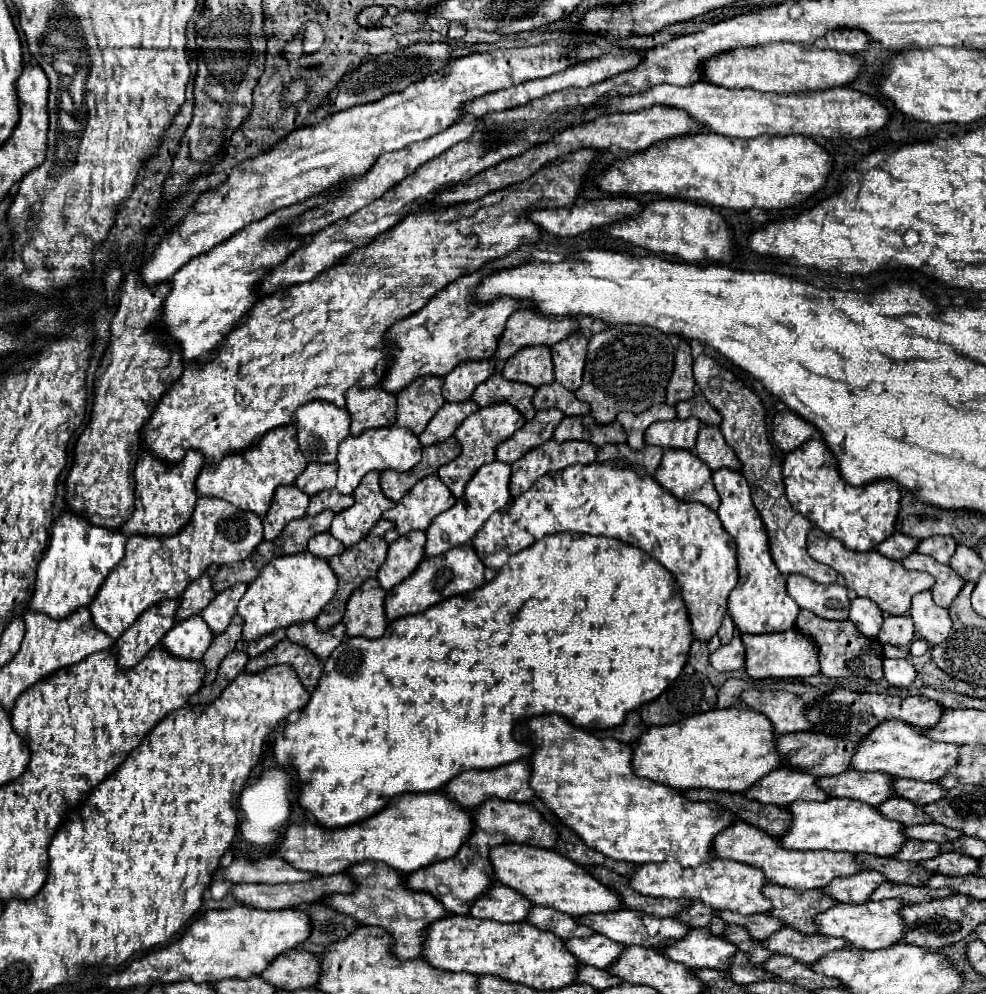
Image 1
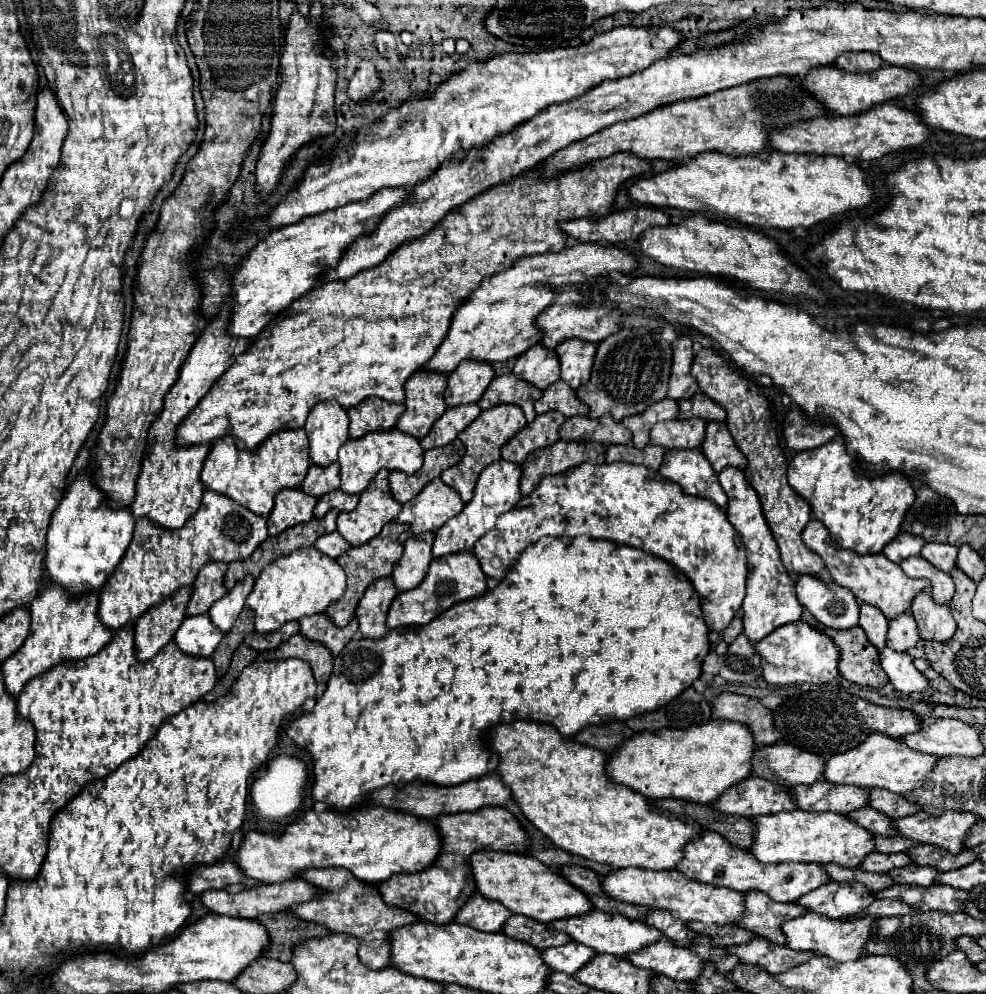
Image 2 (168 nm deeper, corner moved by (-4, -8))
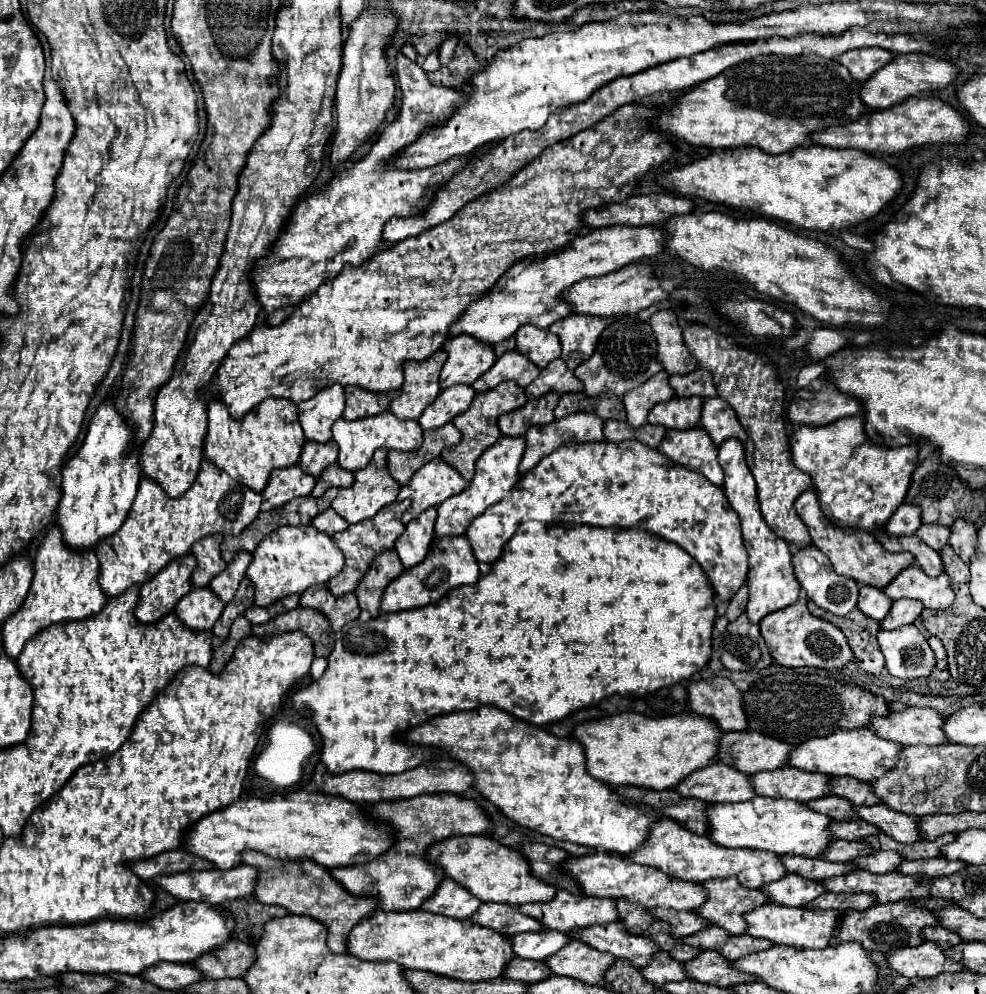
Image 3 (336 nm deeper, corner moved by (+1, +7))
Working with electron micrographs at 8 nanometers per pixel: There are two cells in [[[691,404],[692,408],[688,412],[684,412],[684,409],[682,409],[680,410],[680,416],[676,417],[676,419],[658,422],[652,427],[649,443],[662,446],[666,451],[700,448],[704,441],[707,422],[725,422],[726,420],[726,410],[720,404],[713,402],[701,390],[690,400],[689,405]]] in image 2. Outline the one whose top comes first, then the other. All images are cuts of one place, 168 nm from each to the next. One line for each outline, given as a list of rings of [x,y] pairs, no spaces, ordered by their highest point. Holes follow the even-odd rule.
[[[701,390],[690,400],[689,405],[691,404],[692,408],[688,412],[684,412],[684,409],[680,410],[681,419],[698,417],[705,422],[725,422],[726,420],[726,410],[720,404],[713,402]]]
[[[701,418],[658,422],[650,431],[649,443],[667,450],[700,448],[704,441],[707,422]]]

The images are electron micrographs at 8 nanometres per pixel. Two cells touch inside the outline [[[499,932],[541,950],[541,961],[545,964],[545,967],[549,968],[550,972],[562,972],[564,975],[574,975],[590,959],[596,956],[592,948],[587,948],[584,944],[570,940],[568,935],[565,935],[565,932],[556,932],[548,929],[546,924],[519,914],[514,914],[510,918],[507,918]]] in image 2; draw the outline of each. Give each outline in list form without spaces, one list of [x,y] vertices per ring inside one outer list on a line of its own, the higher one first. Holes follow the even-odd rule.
[[[514,914],[507,918],[499,932],[514,940],[530,944],[530,946],[538,950],[558,947],[568,944],[570,941],[565,932],[556,932],[548,929],[546,924],[519,914]]]
[[[570,940],[568,944],[541,950],[541,961],[549,971],[574,975],[582,966],[596,956],[592,948]]]

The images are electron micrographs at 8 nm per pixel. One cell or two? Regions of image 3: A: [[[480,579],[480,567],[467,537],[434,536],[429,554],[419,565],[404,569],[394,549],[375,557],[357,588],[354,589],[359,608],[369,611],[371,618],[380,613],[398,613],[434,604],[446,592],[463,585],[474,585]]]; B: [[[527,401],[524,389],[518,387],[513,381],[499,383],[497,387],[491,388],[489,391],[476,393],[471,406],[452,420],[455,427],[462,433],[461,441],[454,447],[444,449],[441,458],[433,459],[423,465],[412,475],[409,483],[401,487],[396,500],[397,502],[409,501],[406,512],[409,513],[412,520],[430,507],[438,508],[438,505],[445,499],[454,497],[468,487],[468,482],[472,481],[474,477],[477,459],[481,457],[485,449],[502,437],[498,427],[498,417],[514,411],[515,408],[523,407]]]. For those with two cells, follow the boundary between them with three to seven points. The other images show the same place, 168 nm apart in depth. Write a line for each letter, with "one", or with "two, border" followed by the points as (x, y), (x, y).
A: two, border (404, 569), (382, 592), (379, 605), (381, 612)
B: two, border (439, 458), (450, 464), (467, 482)

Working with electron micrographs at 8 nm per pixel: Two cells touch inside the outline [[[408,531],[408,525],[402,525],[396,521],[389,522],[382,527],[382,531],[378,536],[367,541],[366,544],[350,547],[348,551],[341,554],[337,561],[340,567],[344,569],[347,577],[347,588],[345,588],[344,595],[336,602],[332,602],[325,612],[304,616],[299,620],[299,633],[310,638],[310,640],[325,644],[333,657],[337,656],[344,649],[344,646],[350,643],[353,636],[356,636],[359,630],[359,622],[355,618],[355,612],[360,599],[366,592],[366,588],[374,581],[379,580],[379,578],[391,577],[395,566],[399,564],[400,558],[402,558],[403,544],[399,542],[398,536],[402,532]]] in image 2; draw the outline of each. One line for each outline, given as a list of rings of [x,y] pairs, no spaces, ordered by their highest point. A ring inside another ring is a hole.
[[[396,521],[389,522],[382,527],[382,531],[378,536],[367,541],[366,544],[350,547],[348,551],[339,556],[337,561],[340,567],[344,569],[344,573],[346,573],[347,588],[345,588],[344,595],[336,602],[332,602],[328,609],[325,610],[325,614],[332,618],[336,626],[345,628],[350,620],[355,617],[356,607],[358,607],[360,599],[364,596],[364,592],[366,592],[366,588],[370,584],[379,580],[379,578],[391,577],[392,571],[399,564],[403,553],[403,544],[399,542],[398,536],[402,532],[408,531],[408,525],[402,525]]]
[[[325,612],[312,616],[304,616],[299,620],[300,632],[303,636],[325,644],[333,657],[347,646],[359,630],[359,622],[353,617],[345,628],[336,626]]]

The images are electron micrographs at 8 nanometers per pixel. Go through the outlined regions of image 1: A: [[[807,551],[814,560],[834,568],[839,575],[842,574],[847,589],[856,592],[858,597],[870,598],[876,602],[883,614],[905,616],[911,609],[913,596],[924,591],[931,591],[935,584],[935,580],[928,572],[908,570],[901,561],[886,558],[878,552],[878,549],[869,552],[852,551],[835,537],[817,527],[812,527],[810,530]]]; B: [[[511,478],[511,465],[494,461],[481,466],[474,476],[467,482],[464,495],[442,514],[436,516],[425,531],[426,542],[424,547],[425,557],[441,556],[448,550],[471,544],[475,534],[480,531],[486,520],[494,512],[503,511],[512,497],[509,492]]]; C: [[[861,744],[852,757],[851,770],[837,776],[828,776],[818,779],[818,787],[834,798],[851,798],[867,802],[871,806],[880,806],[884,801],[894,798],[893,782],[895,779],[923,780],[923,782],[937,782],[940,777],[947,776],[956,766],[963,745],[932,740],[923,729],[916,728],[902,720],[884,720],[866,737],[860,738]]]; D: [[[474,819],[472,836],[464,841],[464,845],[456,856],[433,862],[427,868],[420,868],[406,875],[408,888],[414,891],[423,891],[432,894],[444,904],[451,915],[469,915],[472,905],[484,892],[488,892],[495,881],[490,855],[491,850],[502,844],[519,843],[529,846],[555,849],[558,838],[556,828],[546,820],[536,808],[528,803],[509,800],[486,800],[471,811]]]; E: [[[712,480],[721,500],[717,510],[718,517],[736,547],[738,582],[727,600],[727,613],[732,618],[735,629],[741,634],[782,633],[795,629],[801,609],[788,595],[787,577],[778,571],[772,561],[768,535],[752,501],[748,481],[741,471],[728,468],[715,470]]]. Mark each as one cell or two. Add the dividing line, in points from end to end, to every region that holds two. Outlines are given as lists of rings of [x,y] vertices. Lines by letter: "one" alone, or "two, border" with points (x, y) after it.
A: one
B: one
C: two, border (851, 769), (882, 771), (885, 774), (889, 773), (895, 778)
D: one
E: one

